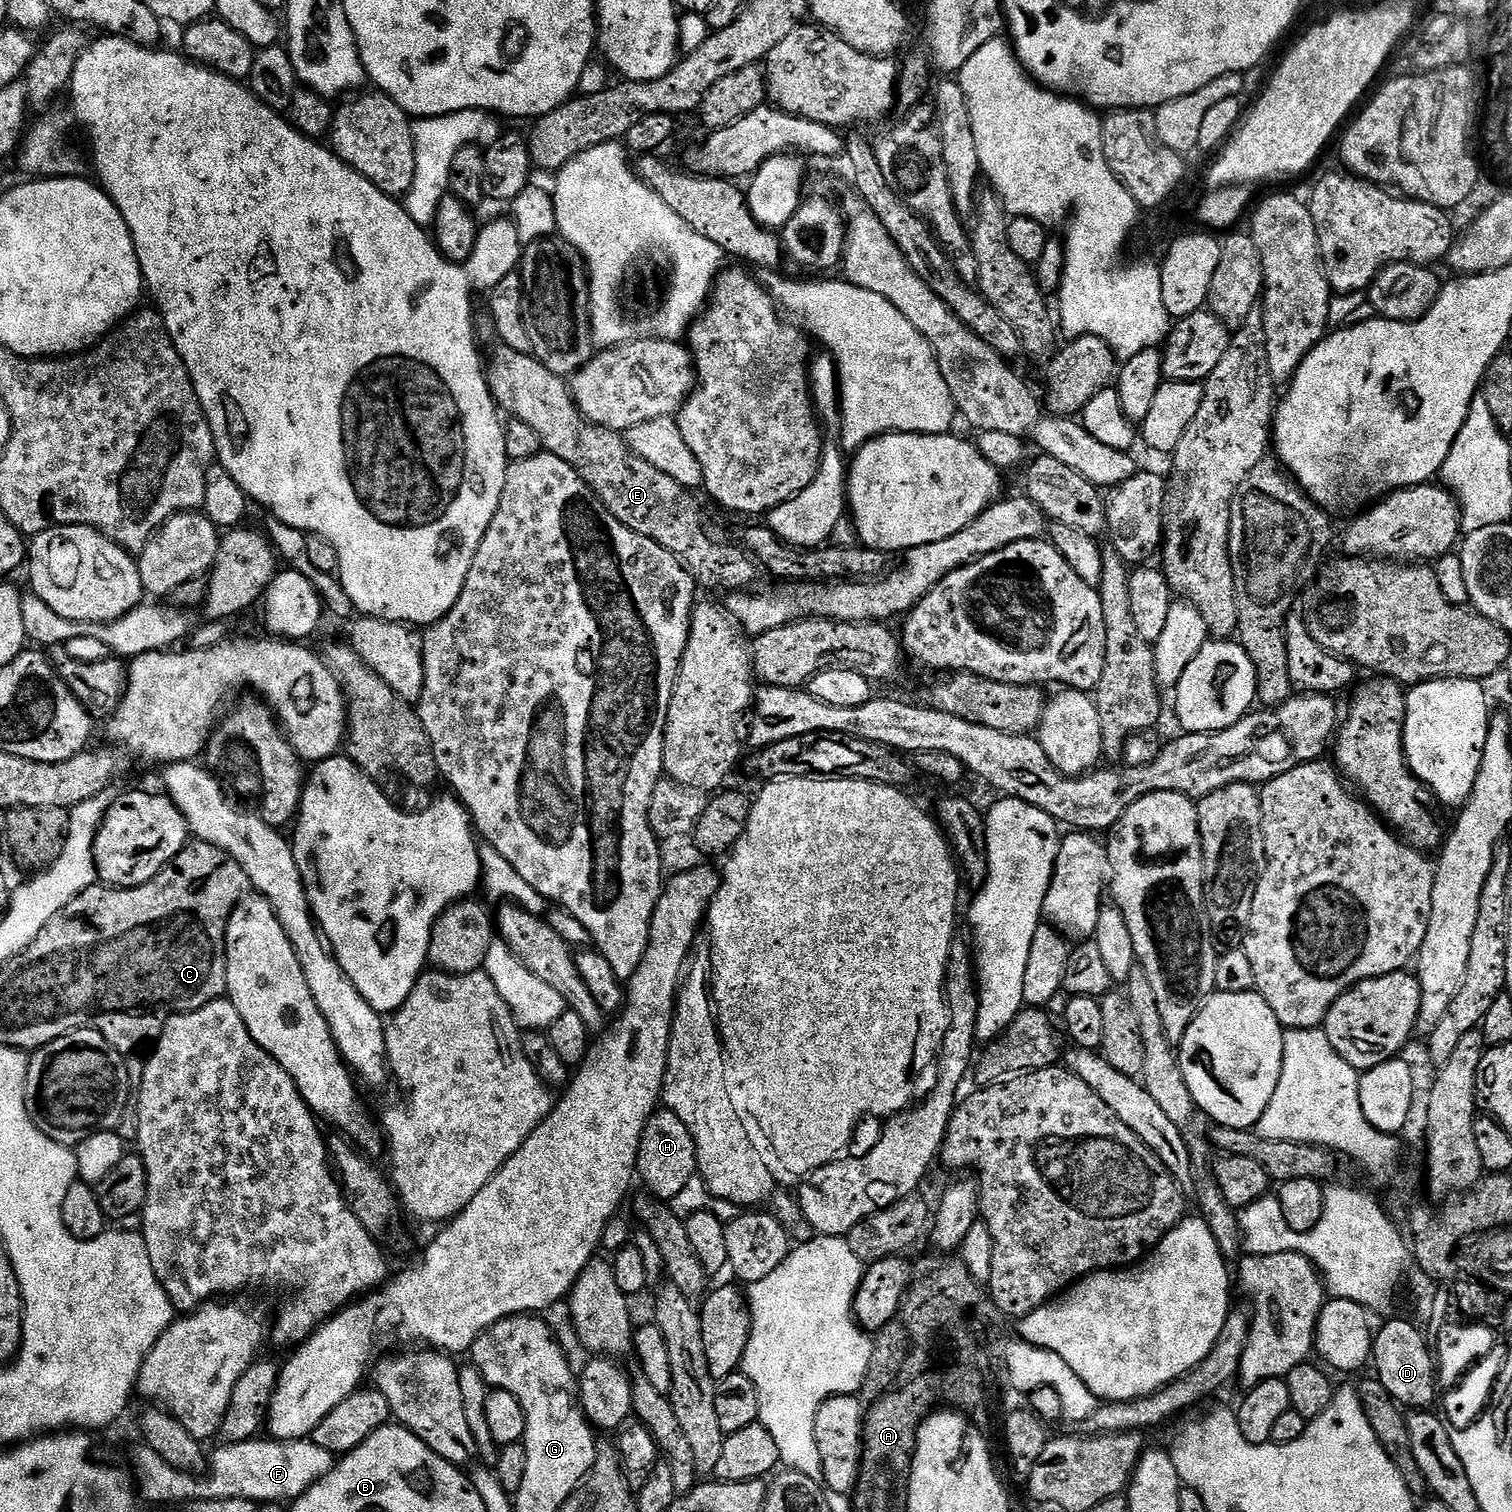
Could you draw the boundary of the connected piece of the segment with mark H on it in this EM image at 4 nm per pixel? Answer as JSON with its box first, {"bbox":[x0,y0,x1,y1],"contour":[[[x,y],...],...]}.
{"bbox":[636,1110,697,1202],"contour":[[[657,1110],[646,1122],[644,1133],[640,1139],[640,1153],[636,1159],[639,1179],[644,1179],[644,1184],[649,1193],[657,1200],[672,1202],[675,1196],[680,1196],[688,1188],[692,1176],[697,1175],[696,1147],[694,1138],[690,1138],[690,1130],[678,1118],[678,1114],[667,1110]]]}

